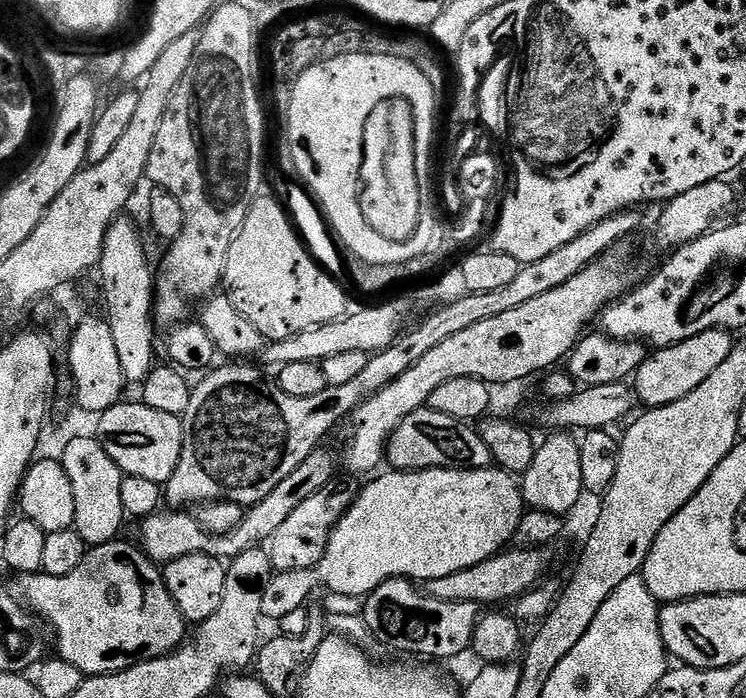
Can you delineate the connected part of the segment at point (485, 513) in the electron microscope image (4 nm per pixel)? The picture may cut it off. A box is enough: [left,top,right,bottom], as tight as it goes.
[318,466,526,598]

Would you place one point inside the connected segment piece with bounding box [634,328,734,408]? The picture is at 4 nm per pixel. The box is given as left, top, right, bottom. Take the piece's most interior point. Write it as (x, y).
(670, 373)

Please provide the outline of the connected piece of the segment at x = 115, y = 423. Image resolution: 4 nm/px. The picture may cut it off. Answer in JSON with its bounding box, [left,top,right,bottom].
[94,402,184,486]

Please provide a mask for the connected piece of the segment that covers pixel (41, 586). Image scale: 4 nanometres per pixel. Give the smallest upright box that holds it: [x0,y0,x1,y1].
[23,538,186,677]

